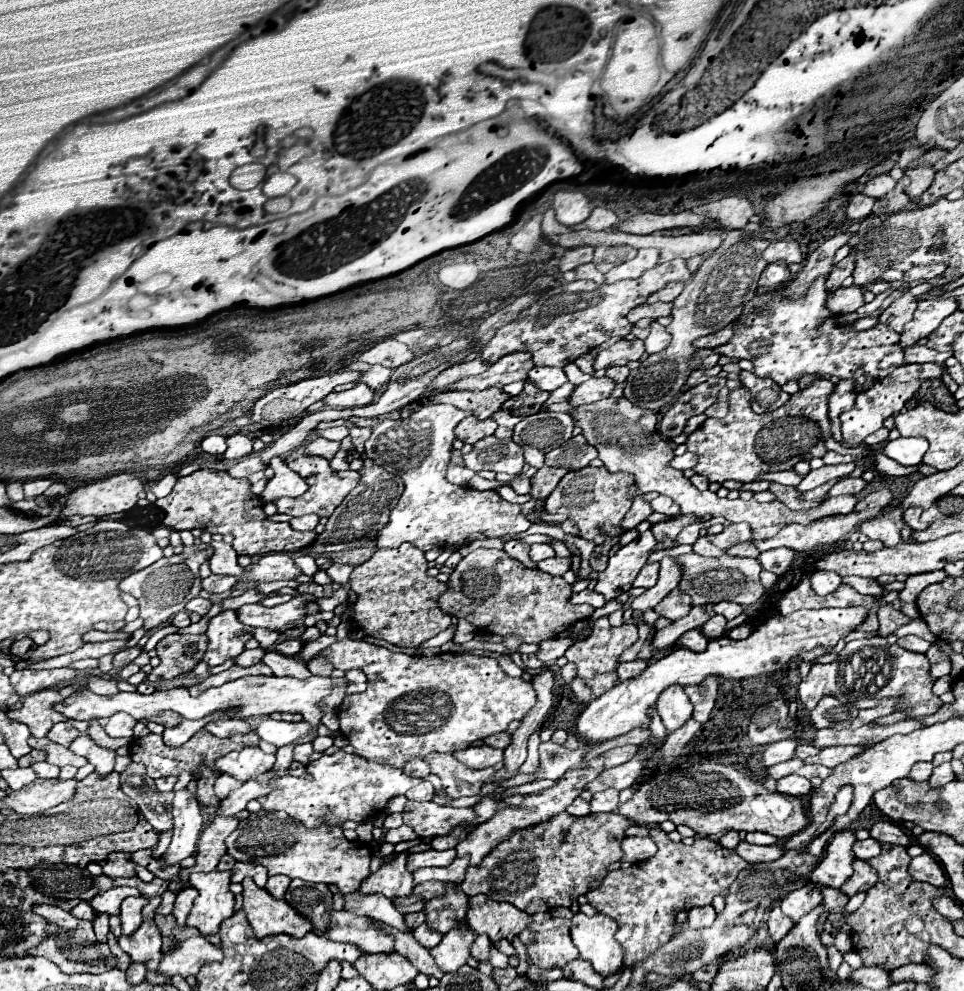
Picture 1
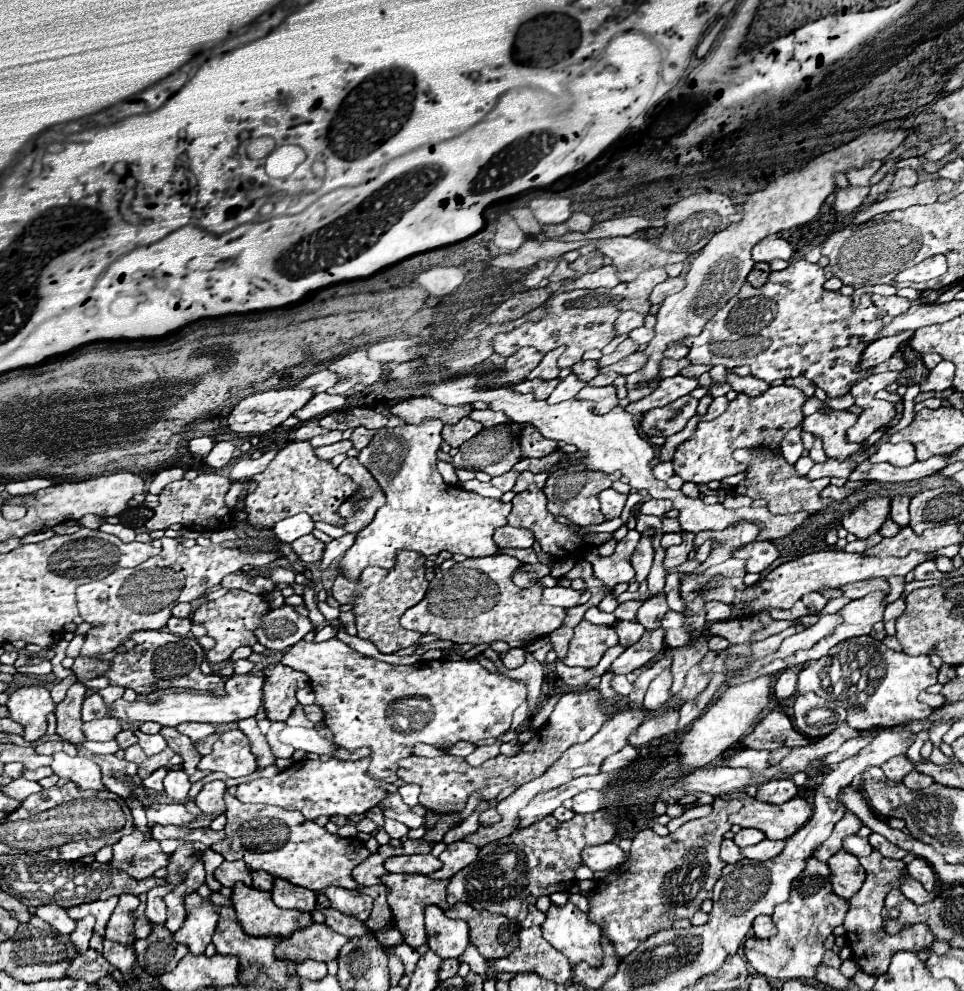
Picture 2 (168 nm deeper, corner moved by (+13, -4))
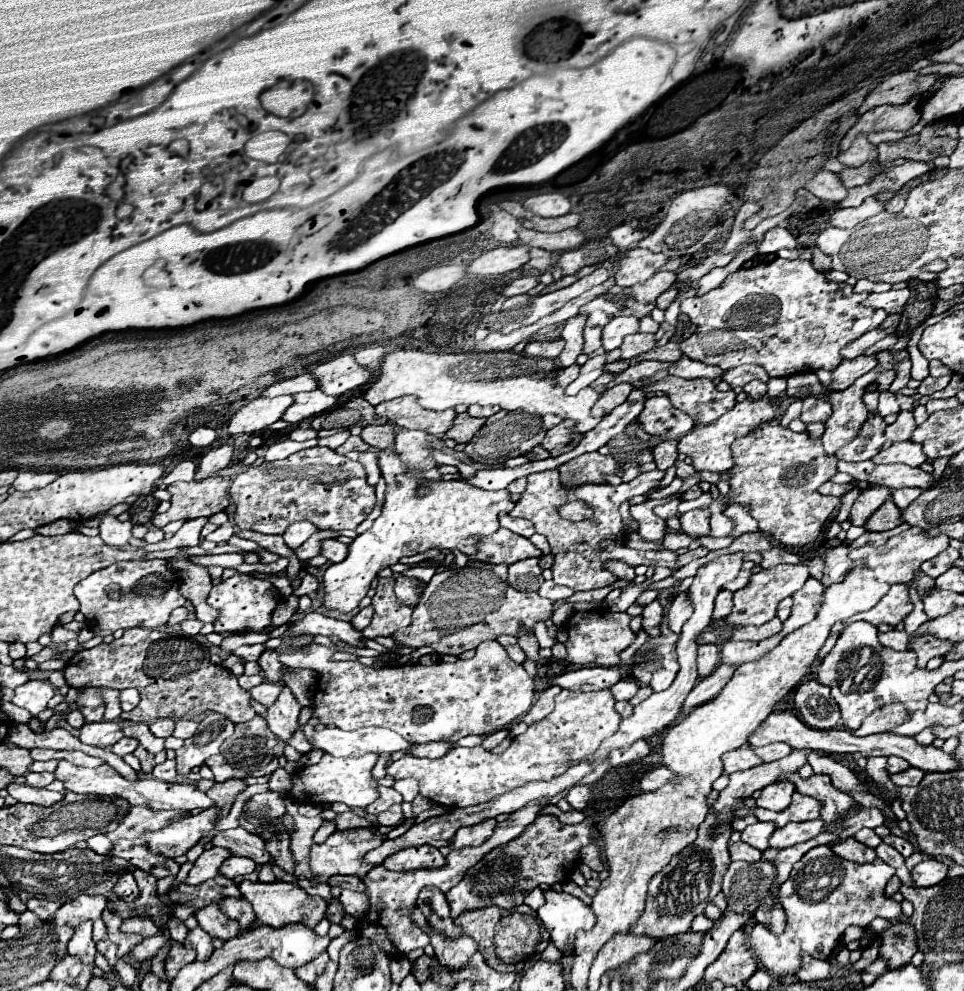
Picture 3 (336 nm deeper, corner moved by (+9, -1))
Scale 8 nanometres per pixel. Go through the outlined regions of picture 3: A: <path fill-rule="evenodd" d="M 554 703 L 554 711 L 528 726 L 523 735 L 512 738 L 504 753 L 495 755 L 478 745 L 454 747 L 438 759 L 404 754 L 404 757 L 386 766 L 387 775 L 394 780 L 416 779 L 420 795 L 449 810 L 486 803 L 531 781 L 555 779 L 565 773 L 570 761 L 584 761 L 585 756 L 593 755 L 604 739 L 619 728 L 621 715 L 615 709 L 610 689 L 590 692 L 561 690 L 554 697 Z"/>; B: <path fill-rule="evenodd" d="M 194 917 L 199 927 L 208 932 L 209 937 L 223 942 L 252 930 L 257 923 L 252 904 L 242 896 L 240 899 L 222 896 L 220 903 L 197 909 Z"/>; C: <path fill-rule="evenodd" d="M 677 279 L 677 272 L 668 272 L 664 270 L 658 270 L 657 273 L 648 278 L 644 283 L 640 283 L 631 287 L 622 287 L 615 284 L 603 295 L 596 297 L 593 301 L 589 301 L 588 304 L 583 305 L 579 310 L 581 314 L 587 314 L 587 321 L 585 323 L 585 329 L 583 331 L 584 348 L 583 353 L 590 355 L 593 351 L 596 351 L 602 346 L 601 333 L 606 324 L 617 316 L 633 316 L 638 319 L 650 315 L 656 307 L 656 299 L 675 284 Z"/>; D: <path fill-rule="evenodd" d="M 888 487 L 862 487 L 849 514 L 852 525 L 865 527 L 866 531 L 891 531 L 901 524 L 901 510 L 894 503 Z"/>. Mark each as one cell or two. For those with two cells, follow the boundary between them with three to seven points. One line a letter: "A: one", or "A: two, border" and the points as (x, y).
A: one
B: two, border (217, 904), (231, 918), (244, 931)
C: one
D: two, border (890, 495), (869, 516), (863, 525)

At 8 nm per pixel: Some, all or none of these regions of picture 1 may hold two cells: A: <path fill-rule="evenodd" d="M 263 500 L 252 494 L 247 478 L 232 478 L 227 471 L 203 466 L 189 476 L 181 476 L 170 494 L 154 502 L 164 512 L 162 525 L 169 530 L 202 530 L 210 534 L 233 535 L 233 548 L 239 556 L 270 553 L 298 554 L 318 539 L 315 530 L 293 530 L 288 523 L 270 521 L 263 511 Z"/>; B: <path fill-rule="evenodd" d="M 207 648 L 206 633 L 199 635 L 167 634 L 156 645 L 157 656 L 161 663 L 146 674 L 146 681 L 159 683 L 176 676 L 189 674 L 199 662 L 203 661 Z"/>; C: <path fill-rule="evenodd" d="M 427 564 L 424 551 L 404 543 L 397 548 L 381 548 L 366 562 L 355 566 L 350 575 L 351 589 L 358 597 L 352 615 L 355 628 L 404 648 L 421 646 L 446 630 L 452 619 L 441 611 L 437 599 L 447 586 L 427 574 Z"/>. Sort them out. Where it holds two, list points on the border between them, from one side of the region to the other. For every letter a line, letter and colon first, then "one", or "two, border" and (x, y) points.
A: one
B: one
C: one

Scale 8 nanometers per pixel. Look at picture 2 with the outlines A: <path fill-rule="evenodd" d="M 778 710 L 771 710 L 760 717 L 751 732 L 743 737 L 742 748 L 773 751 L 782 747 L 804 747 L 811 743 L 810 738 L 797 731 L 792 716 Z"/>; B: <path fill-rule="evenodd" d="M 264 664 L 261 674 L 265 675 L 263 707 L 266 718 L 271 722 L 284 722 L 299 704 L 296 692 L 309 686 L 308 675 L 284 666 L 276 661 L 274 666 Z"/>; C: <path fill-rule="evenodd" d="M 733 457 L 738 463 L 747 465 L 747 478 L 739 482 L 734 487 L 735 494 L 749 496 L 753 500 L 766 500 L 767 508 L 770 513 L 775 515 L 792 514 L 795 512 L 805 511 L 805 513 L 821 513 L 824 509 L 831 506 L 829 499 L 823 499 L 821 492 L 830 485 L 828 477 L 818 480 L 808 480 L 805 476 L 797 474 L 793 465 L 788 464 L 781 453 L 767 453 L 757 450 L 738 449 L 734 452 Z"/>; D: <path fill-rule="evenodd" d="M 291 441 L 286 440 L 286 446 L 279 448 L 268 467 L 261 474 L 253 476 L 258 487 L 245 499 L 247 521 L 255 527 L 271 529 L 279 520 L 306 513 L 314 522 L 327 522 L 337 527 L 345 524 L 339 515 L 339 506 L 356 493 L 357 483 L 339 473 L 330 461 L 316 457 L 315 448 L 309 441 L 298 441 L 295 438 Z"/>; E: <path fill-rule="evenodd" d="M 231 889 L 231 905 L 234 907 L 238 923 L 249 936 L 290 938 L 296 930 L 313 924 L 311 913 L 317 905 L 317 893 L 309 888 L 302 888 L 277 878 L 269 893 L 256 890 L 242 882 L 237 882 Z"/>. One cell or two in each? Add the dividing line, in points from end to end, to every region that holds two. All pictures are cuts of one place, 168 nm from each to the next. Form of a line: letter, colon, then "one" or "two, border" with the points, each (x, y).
A: one
B: one
C: one
D: one
E: two, border (269, 892), (271, 899), (280, 907), (299, 909), (310, 913)

